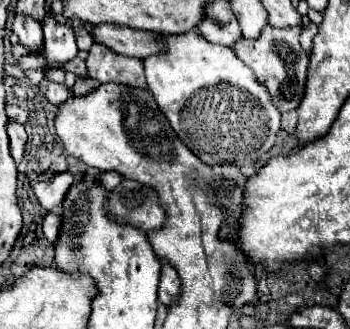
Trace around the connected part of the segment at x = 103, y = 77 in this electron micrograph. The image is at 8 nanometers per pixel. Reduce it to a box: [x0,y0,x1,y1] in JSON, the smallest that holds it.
[86,43,146,89]

